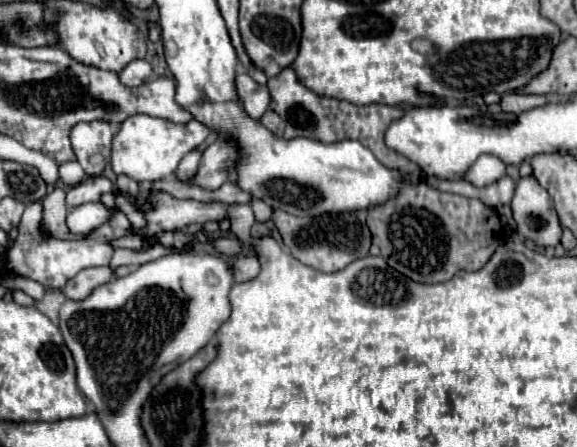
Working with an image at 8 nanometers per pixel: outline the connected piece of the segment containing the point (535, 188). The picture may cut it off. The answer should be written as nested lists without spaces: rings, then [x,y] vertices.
[[[525,177],[517,183],[511,209],[519,235],[533,239],[543,247],[557,245],[561,241],[561,225],[553,201],[535,177]]]

